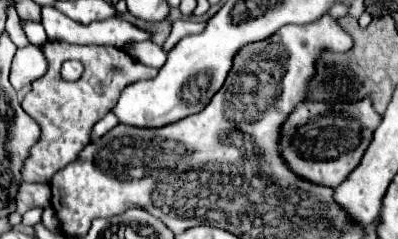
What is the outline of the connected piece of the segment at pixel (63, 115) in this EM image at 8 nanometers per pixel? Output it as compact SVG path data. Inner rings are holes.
M46 41L40 45L46 61L48 71L44 77L32 83L32 91L24 97L22 107L24 111L40 125L42 137L32 147L30 157L22 167L24 181L48 183L56 171L72 163L82 147L90 143L92 127L114 109L120 91L136 81L152 79L158 75L158 69L146 67L126 51L118 47L96 47L96 45L72 45L66 41ZM68 59L78 59L84 63L84 75L78 81L66 81L60 75L60 67Z

